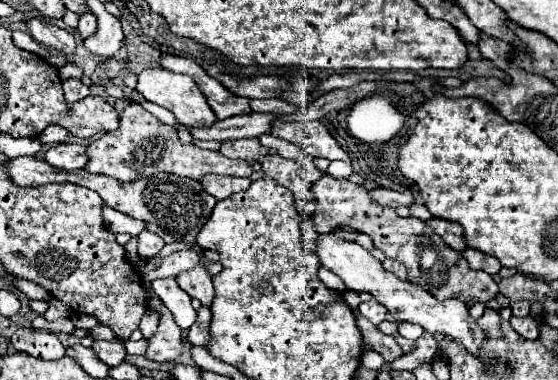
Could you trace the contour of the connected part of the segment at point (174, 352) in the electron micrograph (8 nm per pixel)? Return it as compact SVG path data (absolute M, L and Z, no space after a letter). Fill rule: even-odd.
M144 283L144 285L148 289L148 307L160 313L160 325L158 325L158 331L148 339L146 357L154 361L178 361L182 355L180 327L174 323L174 317L162 305L162 301L152 293L150 283Z

